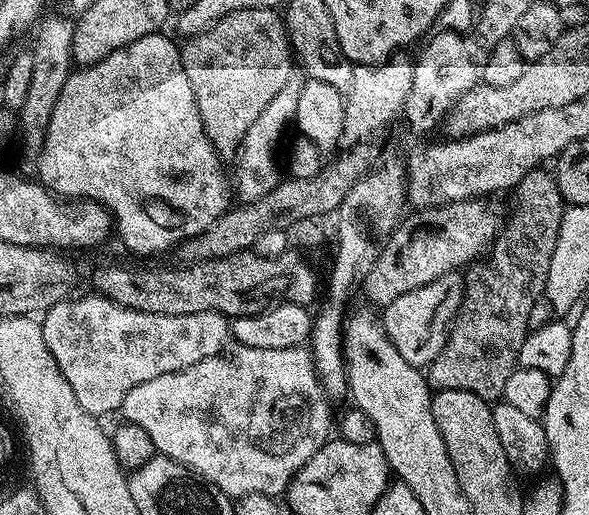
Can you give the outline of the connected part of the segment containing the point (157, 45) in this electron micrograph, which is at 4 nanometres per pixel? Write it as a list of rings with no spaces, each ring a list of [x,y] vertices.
[[[157,31],[154,33],[148,33],[142,39],[138,39],[134,43],[129,45],[123,45],[118,51],[114,51],[110,55],[106,55],[106,59],[102,59],[98,63],[93,65],[86,65],[80,68],[77,68],[75,71],[69,73],[66,83],[62,87],[62,95],[58,95],[58,103],[54,107],[54,115],[50,115],[50,127],[46,131],[46,139],[44,140],[44,145],[41,147],[38,154],[38,160],[40,160],[40,174],[38,174],[39,180],[43,182],[45,186],[53,194],[63,195],[68,199],[87,199],[90,201],[99,201],[109,213],[112,214],[114,218],[114,229],[122,240],[128,244],[128,249],[132,253],[158,253],[164,251],[171,247],[179,246],[180,242],[188,240],[189,237],[196,237],[199,233],[205,233],[210,226],[218,220],[222,214],[230,208],[230,201],[228,201],[228,193],[230,197],[230,189],[224,186],[224,173],[220,168],[222,168],[222,162],[220,157],[216,153],[216,148],[210,143],[210,139],[206,135],[206,131],[202,127],[202,119],[198,115],[198,107],[194,103],[194,91],[190,91],[190,79],[186,79],[186,71],[184,70],[184,64],[180,58],[182,49],[179,44],[175,45],[168,37],[163,37],[165,34],[163,32]]]

